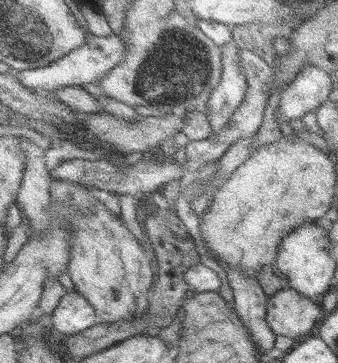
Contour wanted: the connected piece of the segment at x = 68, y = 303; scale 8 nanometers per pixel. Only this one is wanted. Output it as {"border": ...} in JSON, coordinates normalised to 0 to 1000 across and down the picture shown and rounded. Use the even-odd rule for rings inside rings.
{"border":[[[225,804],[186,810],[148,865],[145,898],[178,926],[207,928],[293,893],[278,851]]]}

